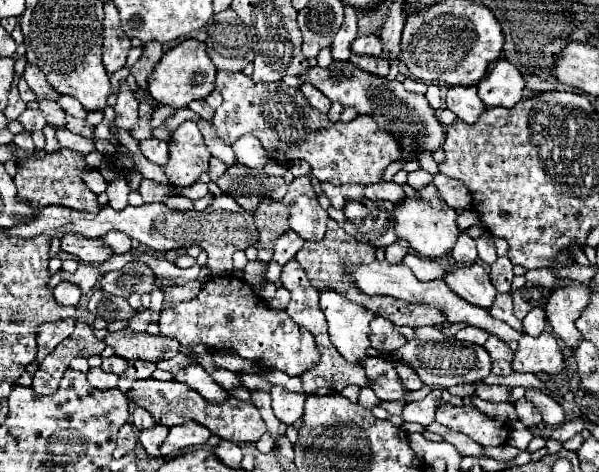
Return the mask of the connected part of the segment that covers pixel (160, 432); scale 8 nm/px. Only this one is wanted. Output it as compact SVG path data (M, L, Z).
M154 424L152 428L140 432L140 442L146 448L148 456L160 456L158 446L166 440L168 432L170 432L170 428L168 426L162 426L162 424Z

